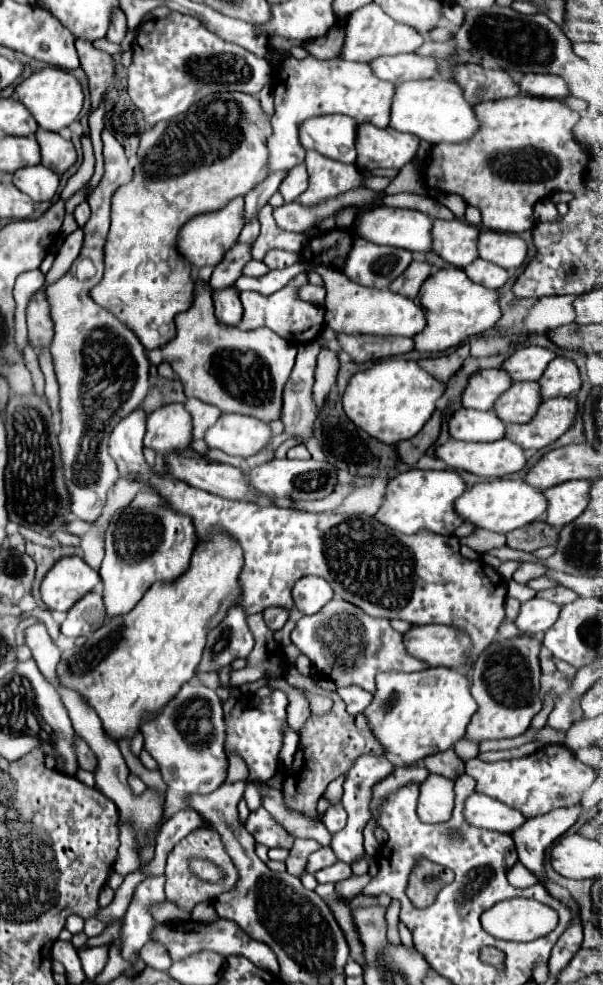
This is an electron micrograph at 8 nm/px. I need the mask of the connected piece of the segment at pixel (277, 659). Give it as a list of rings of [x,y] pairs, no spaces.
[[[249,615],[247,623],[255,637],[255,647],[247,657],[249,665],[241,671],[231,671],[229,685],[233,685],[233,687],[241,687],[245,683],[259,681],[265,675],[281,675],[283,673],[281,649],[273,639],[273,631],[265,625],[263,615]]]

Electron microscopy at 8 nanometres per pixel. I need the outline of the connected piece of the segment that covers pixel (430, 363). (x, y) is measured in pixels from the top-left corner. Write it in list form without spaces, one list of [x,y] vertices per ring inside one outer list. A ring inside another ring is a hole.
[[[459,345],[453,353],[447,355],[439,355],[439,357],[429,357],[429,359],[421,359],[417,361],[417,365],[427,371],[429,375],[433,375],[437,381],[447,383],[451,379],[451,375],[463,365],[463,361],[469,357],[469,345]]]

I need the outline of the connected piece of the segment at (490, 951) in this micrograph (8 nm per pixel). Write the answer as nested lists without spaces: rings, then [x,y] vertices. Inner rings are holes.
[[[485,947],[485,949],[481,949],[481,961],[501,969],[505,965],[505,953],[495,949],[495,947]]]

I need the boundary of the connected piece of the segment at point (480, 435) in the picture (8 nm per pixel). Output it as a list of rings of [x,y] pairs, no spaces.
[[[459,407],[449,419],[449,435],[457,441],[497,441],[505,435],[505,423],[491,411]]]

